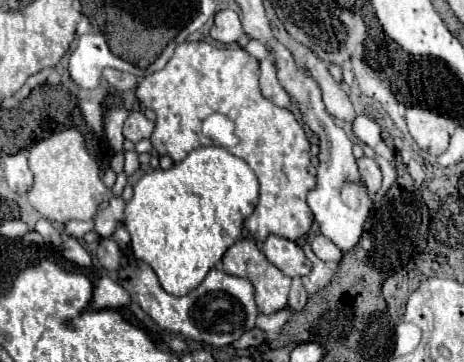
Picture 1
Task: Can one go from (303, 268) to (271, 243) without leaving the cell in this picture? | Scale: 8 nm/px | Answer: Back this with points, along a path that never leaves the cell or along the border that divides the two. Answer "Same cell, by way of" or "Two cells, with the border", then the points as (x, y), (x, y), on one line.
Same cell, by way of (302, 270), (272, 253)

